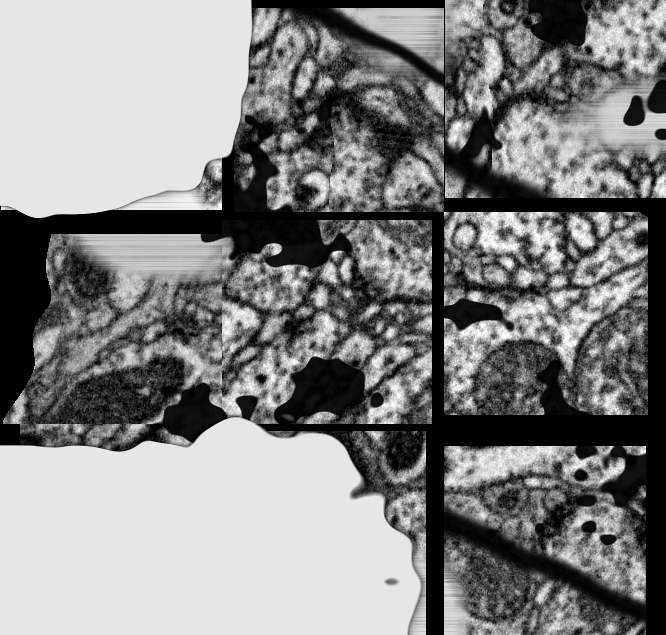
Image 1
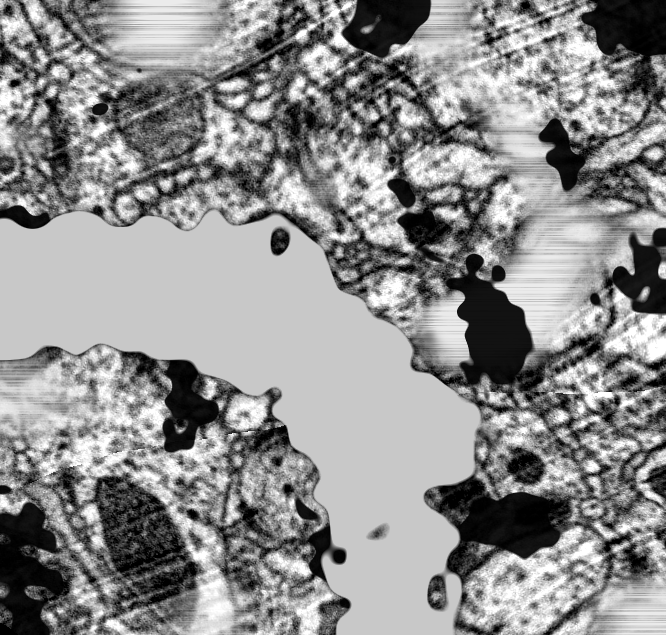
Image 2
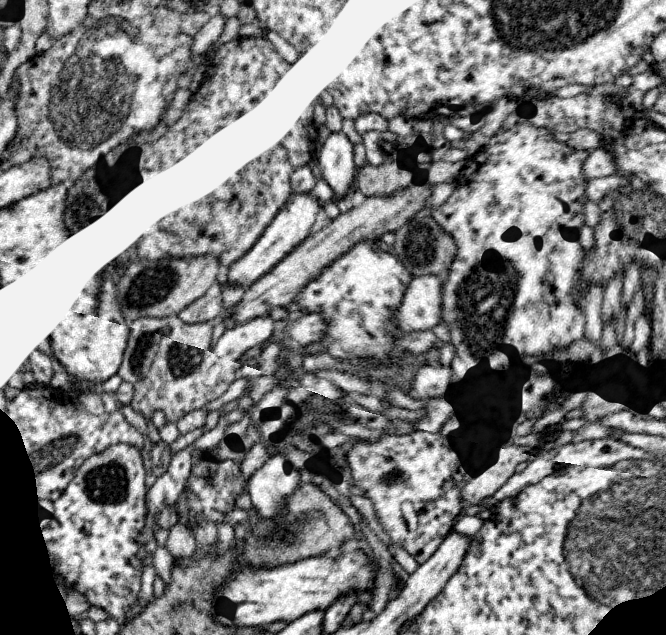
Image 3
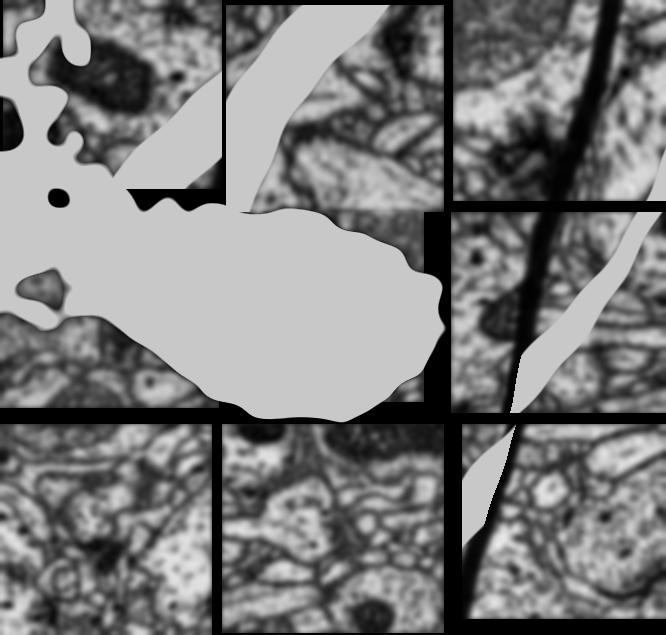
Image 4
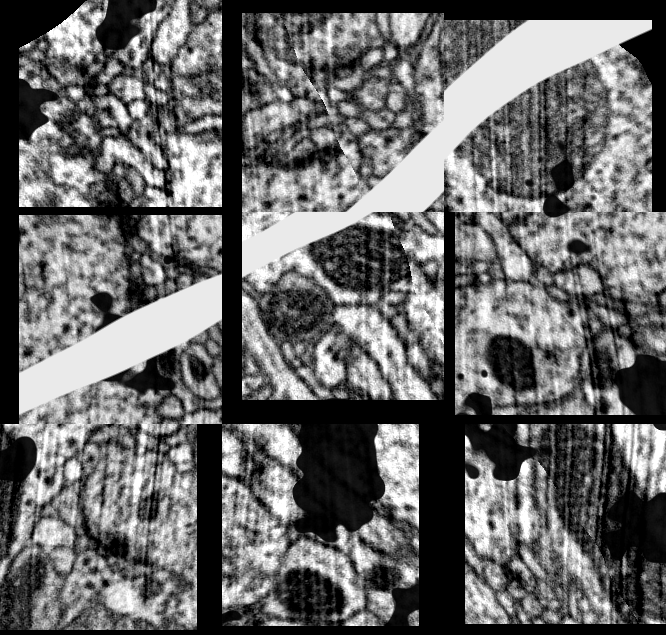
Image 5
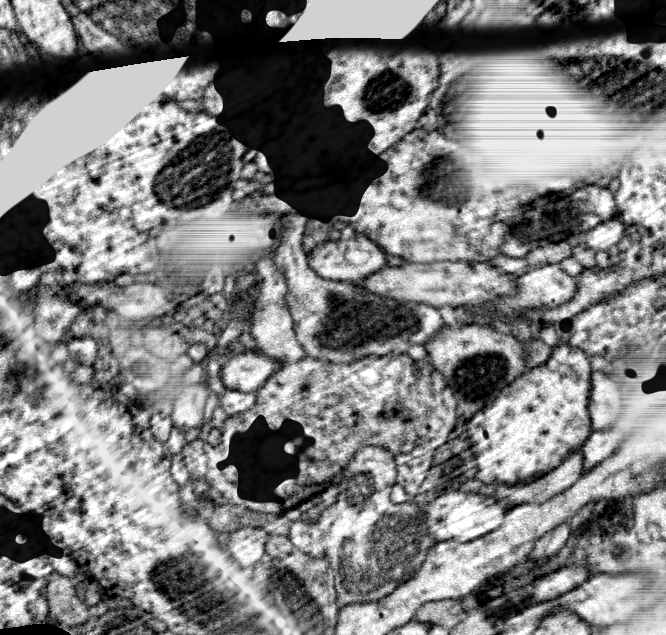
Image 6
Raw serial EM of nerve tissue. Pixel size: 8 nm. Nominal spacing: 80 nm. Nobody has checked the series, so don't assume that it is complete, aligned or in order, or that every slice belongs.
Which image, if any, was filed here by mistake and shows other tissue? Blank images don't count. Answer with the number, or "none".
none

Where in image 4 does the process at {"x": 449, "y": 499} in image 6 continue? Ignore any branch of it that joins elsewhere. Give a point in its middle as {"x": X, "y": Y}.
{"x": 154, "y": 388}

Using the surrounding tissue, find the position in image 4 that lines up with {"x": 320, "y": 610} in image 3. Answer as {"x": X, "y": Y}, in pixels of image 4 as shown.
{"x": 386, "y": 160}

